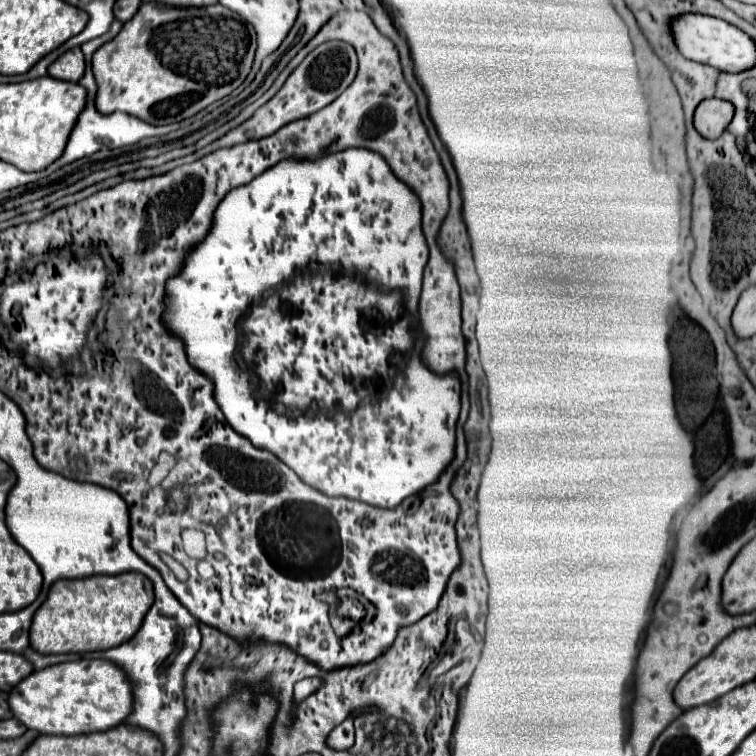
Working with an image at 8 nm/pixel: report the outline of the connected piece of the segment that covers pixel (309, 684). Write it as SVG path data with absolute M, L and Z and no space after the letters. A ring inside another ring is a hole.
M306 678L306 680L300 680L296 686L294 686L294 707L296 707L306 696L312 694L312 690L316 690L320 686L320 680L318 678Z

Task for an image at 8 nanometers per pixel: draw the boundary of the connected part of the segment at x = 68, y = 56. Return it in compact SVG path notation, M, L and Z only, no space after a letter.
M72 48L66 54L62 54L48 70L48 74L52 78L58 80L68 80L68 82L78 82L84 76L86 70L86 62L84 62L84 54L80 48Z

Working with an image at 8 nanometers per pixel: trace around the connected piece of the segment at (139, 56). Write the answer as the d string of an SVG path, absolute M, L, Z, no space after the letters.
M146 2L140 6L140 10L134 14L132 20L128 20L122 28L122 32L108 44L104 44L102 48L96 50L94 58L92 58L92 70L94 70L94 78L98 84L98 96L96 96L96 108L102 114L112 114L112 112L126 112L132 114L136 118L144 118L144 122L148 124L174 124L174 122L182 122L186 118L192 118L194 114L202 112L206 106L210 106L212 102L232 94L250 74L250 68L254 64L254 54L256 54L256 32L252 30L252 26L248 22L244 22L244 18L240 18L240 14L228 10L222 4L212 4L208 8L176 8L176 6L164 6L164 4L156 4L156 2Z

